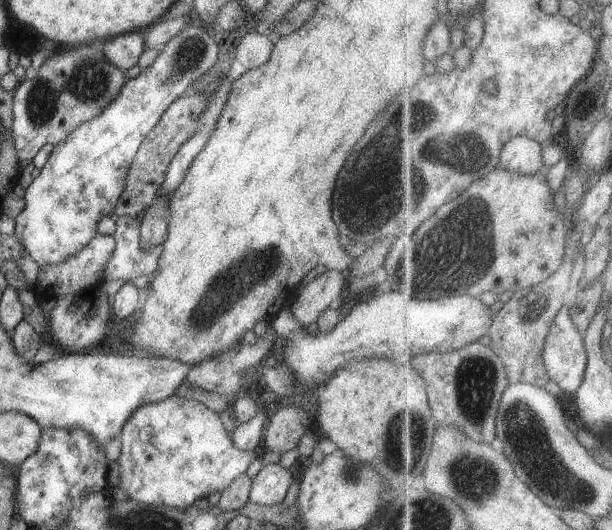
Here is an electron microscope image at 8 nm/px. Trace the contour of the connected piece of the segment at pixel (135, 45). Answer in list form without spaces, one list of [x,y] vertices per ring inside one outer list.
[[[133,31],[113,36],[104,42],[103,54],[111,64],[126,71],[138,63],[147,48],[143,40],[144,32]]]

